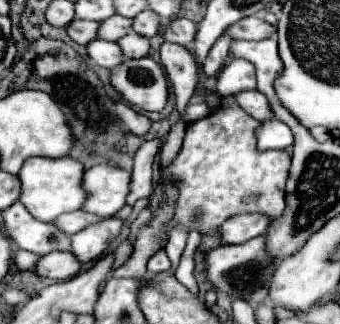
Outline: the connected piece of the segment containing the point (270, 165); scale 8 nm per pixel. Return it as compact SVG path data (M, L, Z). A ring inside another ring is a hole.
M228 97L228 101L228 107L218 107L218 111L208 113L204 119L188 123L182 149L168 167L178 181L180 195L176 199L174 219L166 227L166 239L168 229L174 223L182 223L188 231L196 229L200 233L216 235L222 221L244 213L244 199L256 193L280 195L280 209L284 209L284 179L288 177L290 155L286 151L260 151L254 137L254 129L260 123L240 109L234 97ZM264 179L270 183L260 189L258 181ZM196 211L202 213L200 221L194 221Z

